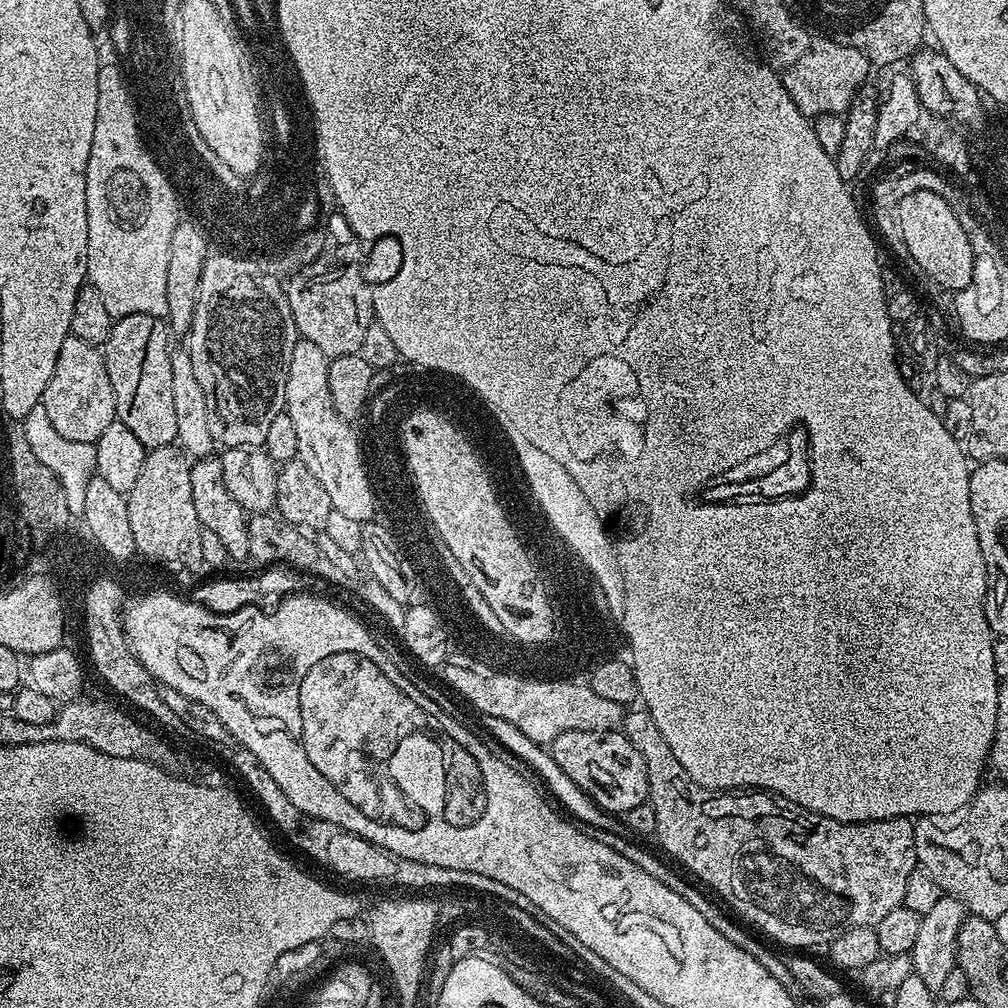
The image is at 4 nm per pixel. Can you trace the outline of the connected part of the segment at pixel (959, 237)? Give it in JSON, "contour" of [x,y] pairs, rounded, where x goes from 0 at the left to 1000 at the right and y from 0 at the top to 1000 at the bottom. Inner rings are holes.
{"contour":[[[908,188],[907,192],[900,192],[895,200],[891,200],[889,215],[895,228],[895,240],[903,252],[905,262],[912,269],[918,270],[921,277],[931,280],[933,286],[938,286],[945,292],[962,284],[962,276],[966,272],[962,236],[958,236],[958,228],[954,228],[949,207],[939,193],[923,188]]]}

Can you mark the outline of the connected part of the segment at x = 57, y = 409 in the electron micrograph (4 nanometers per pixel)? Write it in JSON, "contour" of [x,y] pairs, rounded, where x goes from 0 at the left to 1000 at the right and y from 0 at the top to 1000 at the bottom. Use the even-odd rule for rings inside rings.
{"contour":[[[68,331],[65,339],[62,339],[62,347],[58,347],[58,359],[54,359],[54,371],[50,371],[50,379],[44,388],[42,400],[46,403],[46,412],[50,415],[50,420],[58,426],[58,431],[62,431],[64,435],[71,436],[72,438],[89,438],[94,440],[97,435],[101,435],[101,427],[105,427],[105,423],[109,423],[109,419],[115,417],[115,396],[113,395],[113,383],[109,383],[109,371],[105,371],[105,359],[103,358],[103,350],[96,342],[81,339],[81,335]]]}

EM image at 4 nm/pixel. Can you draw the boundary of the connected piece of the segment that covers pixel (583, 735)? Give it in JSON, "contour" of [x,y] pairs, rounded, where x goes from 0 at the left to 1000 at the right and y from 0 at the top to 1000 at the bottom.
{"contour":[[[562,724],[548,734],[546,747],[572,780],[603,807],[618,808],[644,797],[641,756],[618,725]]]}

